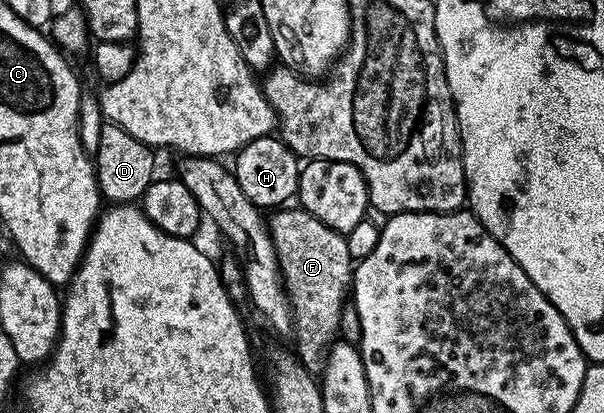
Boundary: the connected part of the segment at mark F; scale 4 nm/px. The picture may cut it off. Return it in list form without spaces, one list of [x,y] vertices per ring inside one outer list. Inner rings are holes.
[[[288,205],[273,215],[276,216],[270,219],[268,232],[272,234],[280,272],[284,274],[284,288],[292,306],[292,335],[294,340],[296,339],[294,354],[312,376],[318,377],[324,372],[324,357],[328,354],[328,348],[340,335],[342,309],[350,299],[354,260],[348,248],[347,238],[341,232],[330,229],[330,225],[318,221],[318,217],[314,217],[310,212],[296,205]]]

